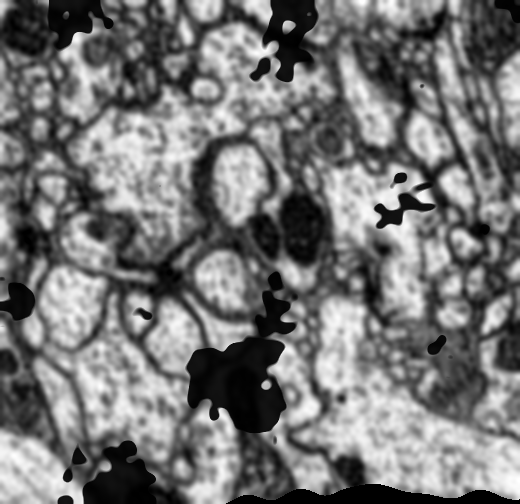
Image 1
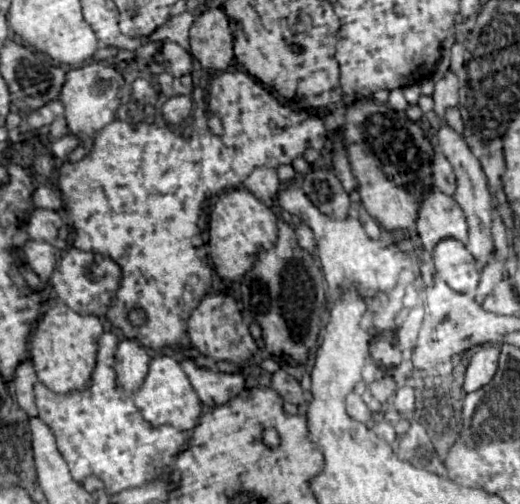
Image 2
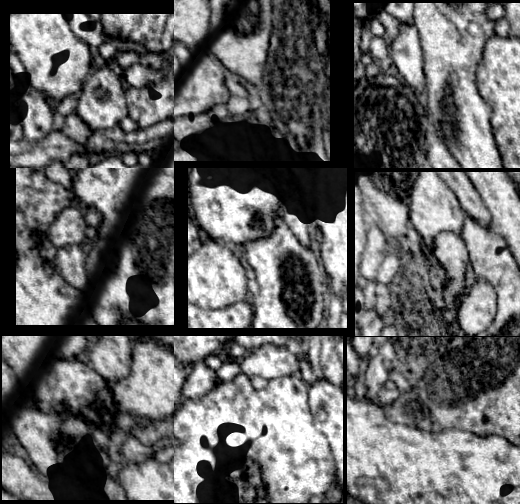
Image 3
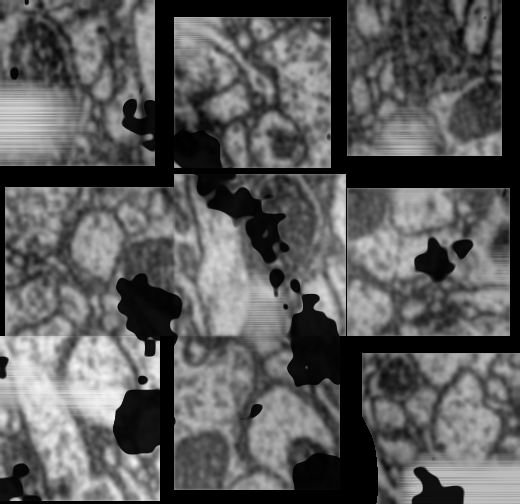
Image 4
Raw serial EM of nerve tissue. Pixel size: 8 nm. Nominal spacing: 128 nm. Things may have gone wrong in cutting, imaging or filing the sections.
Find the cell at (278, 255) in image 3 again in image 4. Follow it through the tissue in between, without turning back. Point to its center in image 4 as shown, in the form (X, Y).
(496, 250)

